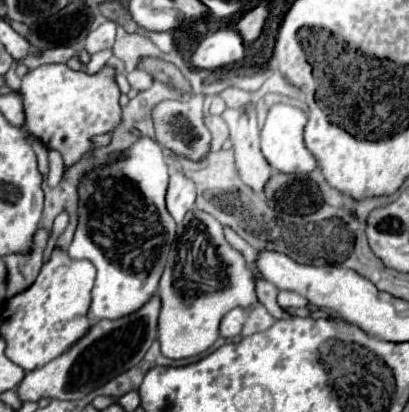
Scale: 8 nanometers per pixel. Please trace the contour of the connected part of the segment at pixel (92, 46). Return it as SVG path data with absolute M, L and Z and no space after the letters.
M105 22L101 24L99 28L95 28L87 40L85 40L85 50L89 54L95 54L99 50L105 50L105 48L111 48L113 42L115 42L115 30L117 30L117 24L115 22Z

